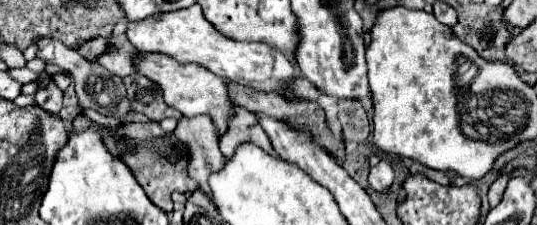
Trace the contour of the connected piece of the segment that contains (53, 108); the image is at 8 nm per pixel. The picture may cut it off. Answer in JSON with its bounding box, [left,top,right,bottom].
[35,83,63,115]

